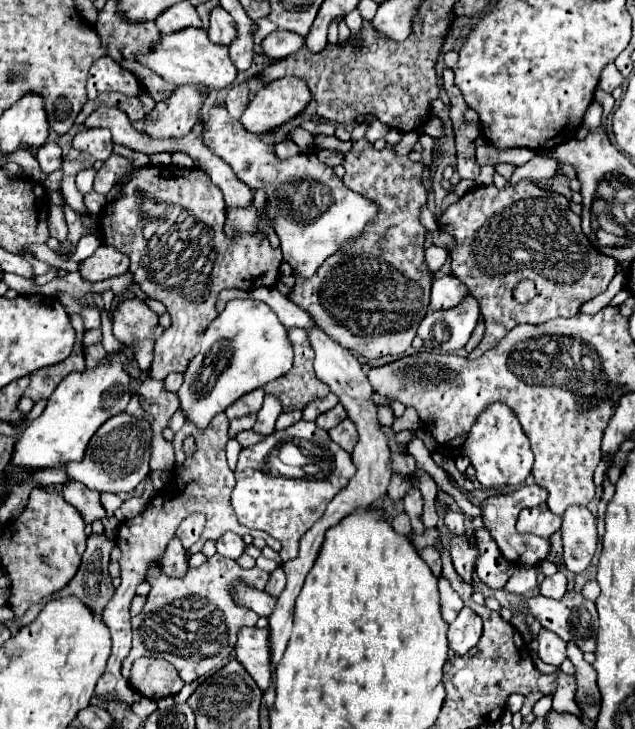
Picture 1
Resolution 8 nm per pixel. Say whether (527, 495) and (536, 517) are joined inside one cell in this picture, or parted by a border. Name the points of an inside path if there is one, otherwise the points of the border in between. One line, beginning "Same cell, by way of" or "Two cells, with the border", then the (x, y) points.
Two cells, with the border (546, 503), (540, 504), (538, 507), (523, 509), (519, 513), (516, 530), (521, 535), (536, 535), (540, 538), (549, 539)

